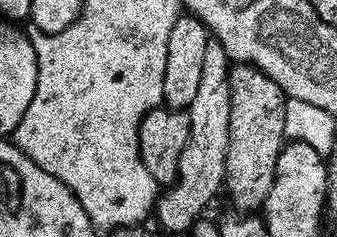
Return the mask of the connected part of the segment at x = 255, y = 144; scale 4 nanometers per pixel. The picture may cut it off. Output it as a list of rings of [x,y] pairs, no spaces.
[[[236,64],[230,76],[230,152],[226,156],[226,194],[232,197],[231,204],[240,212],[256,212],[263,207],[276,180],[276,169],[281,153],[286,147],[286,106],[288,98],[284,90],[253,66]]]

